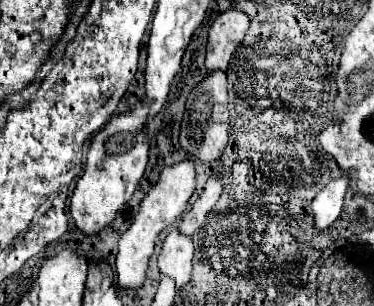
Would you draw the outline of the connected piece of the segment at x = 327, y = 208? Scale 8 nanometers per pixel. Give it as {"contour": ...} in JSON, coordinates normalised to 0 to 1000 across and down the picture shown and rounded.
{"contour":[[[917,569],[864,608],[864,621],[837,647],[837,699],[848,752],[880,745],[912,699],[917,647],[933,608],[933,575]]]}

